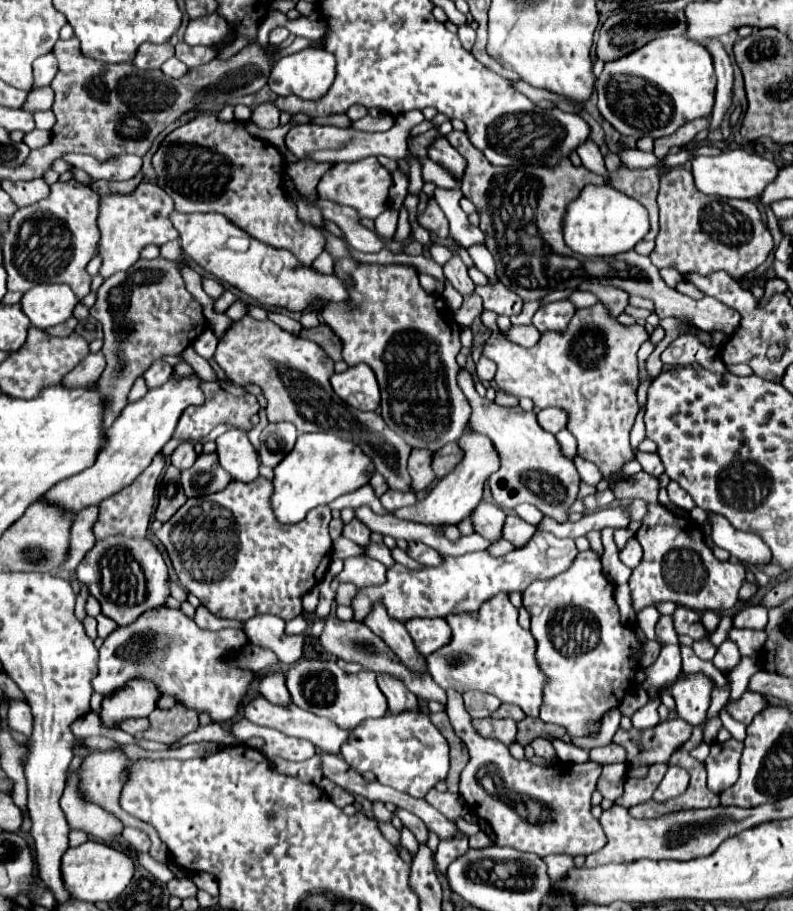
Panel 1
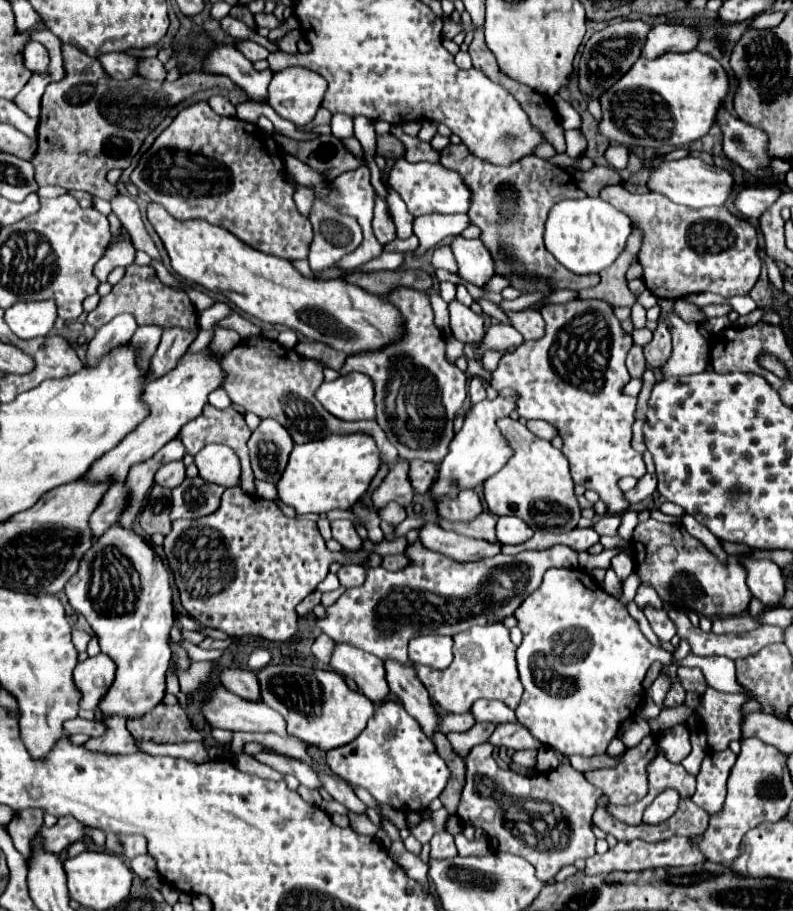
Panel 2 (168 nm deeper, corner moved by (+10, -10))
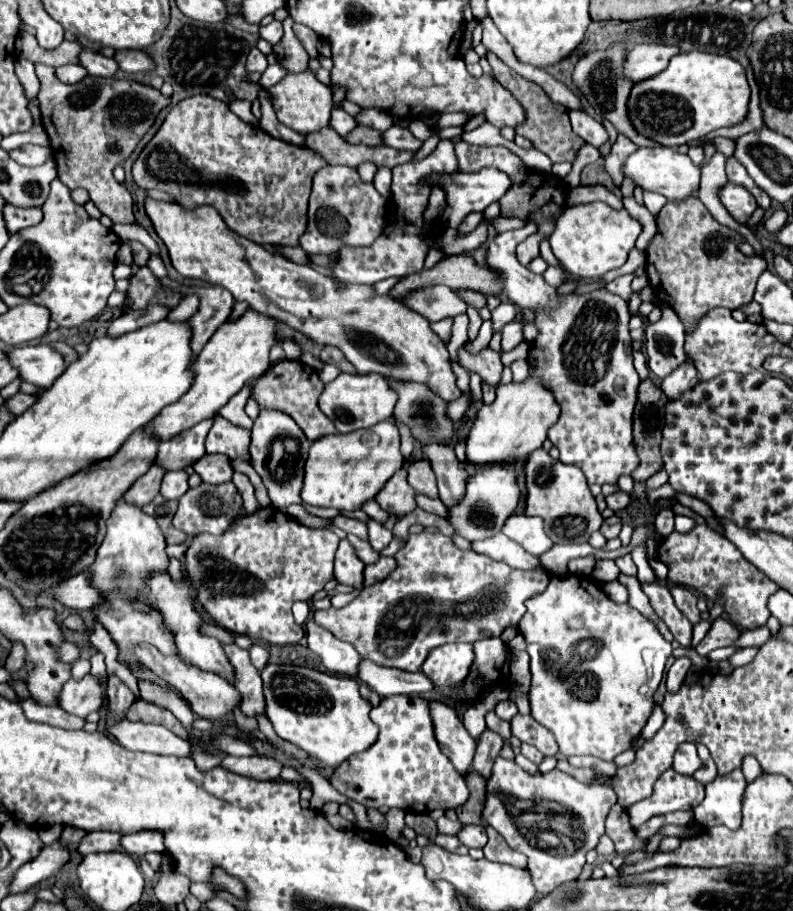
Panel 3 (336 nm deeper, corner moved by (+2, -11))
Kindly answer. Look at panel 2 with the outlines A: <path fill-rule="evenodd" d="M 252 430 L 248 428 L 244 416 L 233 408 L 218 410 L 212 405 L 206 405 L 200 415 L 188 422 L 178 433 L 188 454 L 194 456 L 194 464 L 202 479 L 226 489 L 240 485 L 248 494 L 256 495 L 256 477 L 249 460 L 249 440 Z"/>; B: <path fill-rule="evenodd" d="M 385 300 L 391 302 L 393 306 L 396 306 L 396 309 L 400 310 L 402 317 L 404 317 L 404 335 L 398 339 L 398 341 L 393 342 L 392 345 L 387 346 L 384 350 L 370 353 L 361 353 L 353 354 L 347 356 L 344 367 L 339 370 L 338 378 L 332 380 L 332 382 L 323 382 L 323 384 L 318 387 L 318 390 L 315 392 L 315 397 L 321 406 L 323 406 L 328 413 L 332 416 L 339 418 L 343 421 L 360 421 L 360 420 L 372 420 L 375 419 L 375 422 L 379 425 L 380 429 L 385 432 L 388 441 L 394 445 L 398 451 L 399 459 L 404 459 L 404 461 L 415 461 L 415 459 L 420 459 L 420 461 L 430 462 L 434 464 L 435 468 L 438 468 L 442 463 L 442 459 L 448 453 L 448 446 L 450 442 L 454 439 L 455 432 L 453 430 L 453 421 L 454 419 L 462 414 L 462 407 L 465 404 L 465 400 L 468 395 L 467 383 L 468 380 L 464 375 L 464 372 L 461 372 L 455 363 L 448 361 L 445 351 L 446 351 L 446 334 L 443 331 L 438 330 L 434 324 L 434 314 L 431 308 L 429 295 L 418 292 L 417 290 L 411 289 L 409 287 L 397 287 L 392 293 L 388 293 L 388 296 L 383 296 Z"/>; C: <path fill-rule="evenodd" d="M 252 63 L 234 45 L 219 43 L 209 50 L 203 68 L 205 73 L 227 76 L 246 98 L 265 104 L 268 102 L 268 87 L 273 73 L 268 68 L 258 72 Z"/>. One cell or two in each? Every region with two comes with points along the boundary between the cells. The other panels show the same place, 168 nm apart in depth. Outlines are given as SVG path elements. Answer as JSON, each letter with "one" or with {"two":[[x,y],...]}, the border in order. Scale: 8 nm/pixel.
{"A":{"two":[[194,456],[207,443],[224,443],[236,454],[239,460],[239,484]]},"B":{"two":[[339,375],[359,371],[371,379],[374,389],[375,418]]},"C":"one"}

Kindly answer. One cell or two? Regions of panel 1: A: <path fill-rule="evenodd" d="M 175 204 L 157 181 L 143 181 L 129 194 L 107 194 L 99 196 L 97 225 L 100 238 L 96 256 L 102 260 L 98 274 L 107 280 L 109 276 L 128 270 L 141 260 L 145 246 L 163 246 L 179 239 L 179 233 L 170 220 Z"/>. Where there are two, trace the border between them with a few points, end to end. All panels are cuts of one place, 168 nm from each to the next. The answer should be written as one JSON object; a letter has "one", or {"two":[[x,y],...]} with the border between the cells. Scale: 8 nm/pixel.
{"A":"one"}

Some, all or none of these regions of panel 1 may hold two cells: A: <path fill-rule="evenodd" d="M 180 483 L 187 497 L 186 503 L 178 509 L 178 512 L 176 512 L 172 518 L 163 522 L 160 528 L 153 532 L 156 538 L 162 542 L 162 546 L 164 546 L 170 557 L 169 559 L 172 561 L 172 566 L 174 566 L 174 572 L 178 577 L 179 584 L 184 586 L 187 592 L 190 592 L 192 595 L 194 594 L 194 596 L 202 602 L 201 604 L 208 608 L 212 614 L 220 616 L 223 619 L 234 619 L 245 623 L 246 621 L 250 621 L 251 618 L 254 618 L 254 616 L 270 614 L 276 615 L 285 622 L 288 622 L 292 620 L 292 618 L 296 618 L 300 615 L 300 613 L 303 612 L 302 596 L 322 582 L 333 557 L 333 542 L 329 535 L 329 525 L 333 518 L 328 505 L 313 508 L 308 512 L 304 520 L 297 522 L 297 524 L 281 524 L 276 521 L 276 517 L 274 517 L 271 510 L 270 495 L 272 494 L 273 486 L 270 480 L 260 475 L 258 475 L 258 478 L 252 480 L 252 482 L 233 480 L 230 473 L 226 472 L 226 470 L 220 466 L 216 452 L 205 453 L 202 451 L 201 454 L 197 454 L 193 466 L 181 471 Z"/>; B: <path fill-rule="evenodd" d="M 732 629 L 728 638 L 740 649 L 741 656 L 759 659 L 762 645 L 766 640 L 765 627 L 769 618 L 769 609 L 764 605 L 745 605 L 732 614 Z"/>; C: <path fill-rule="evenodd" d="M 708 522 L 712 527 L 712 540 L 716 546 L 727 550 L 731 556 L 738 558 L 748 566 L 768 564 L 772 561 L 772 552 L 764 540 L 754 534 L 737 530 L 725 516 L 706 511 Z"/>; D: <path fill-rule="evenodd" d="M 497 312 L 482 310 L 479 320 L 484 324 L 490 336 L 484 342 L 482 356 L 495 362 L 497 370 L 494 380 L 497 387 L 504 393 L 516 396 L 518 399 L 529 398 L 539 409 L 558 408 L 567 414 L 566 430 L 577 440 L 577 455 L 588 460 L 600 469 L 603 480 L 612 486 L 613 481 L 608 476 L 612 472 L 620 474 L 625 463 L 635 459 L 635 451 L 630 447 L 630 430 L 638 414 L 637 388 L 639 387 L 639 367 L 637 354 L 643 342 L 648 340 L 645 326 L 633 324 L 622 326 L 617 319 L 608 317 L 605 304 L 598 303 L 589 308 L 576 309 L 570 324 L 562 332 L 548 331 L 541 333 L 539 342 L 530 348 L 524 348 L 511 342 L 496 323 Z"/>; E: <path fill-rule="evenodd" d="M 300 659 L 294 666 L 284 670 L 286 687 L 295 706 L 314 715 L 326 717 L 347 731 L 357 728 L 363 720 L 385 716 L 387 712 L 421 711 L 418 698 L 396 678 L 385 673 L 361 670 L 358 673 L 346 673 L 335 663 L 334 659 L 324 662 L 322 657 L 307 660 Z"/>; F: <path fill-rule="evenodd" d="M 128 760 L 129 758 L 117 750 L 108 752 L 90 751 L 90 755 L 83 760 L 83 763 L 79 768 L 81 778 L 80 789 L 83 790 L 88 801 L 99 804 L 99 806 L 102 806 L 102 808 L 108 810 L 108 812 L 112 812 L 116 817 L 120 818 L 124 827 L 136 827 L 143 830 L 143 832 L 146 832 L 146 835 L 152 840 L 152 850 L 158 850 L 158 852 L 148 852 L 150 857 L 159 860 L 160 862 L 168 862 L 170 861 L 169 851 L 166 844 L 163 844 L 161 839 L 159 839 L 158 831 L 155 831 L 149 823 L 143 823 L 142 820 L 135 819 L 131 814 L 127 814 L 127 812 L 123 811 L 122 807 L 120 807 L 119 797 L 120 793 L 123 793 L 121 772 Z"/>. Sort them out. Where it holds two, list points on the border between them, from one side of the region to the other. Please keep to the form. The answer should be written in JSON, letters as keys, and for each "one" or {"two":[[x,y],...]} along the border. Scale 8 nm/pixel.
{"A":{"two":[[233,481],[212,493],[187,498]]},"B":{"two":[[732,627],[750,627],[752,629],[764,630]]},"C":"one","D":"one","E":{"two":[[377,673],[377,686],[386,699],[386,709],[388,711]]},"F":"one"}

